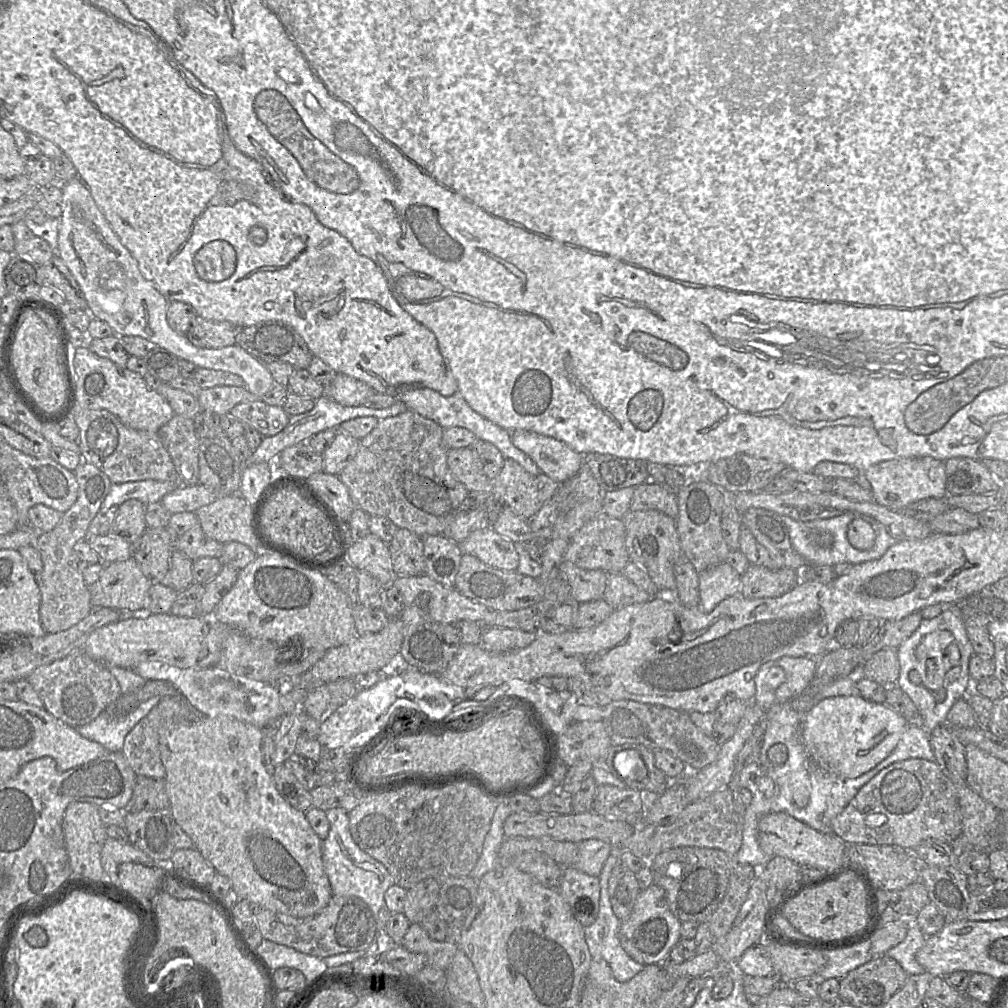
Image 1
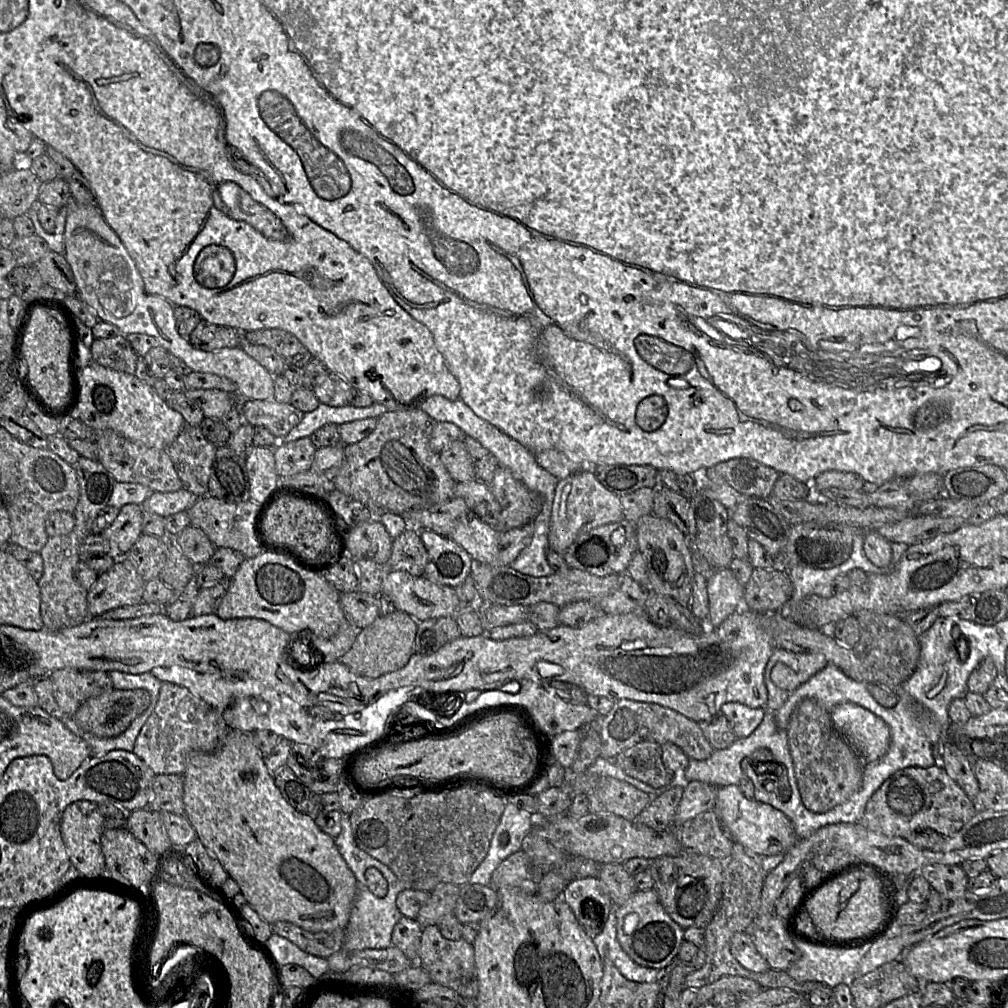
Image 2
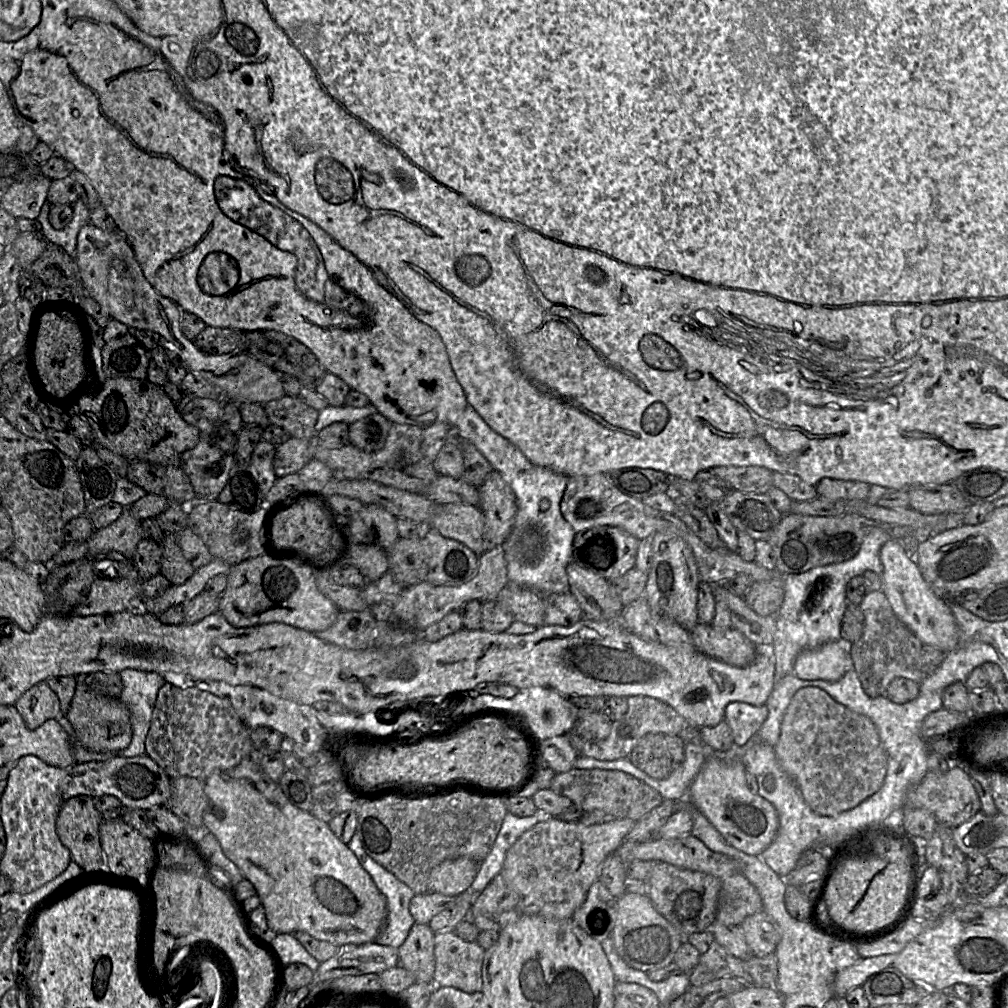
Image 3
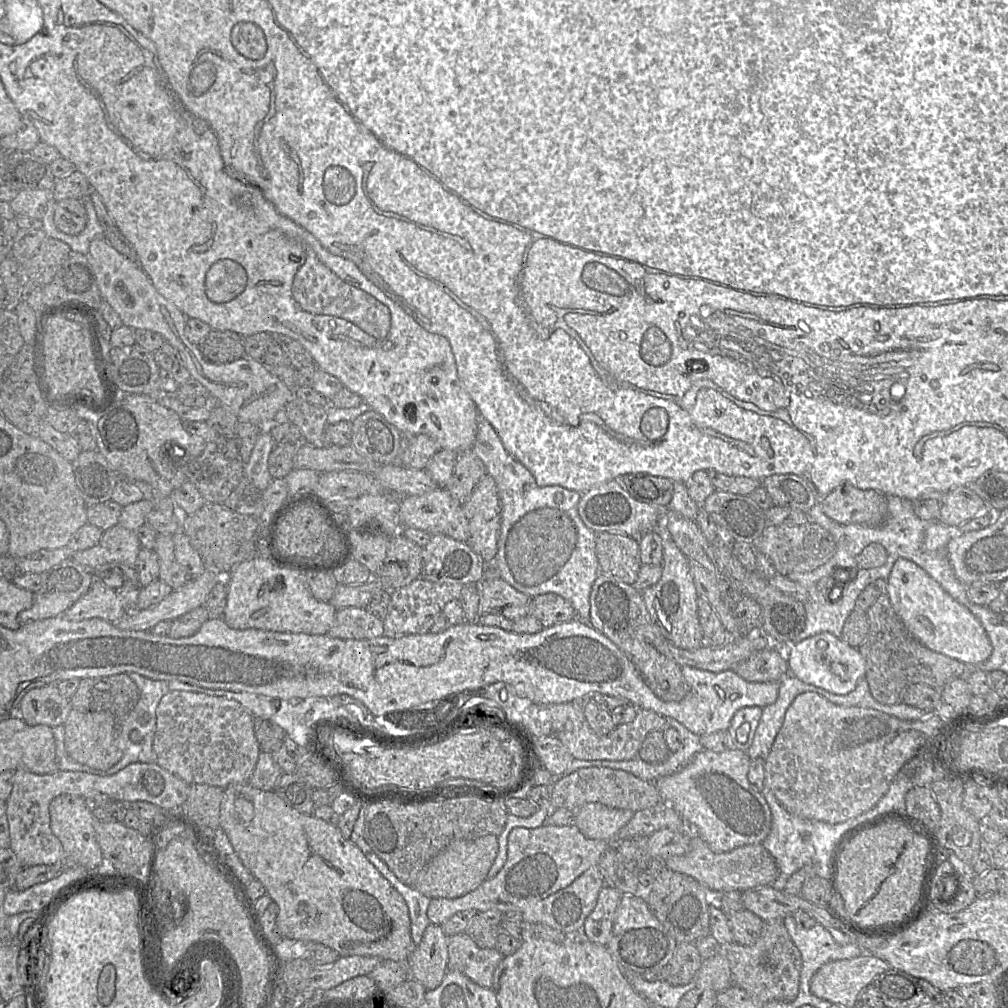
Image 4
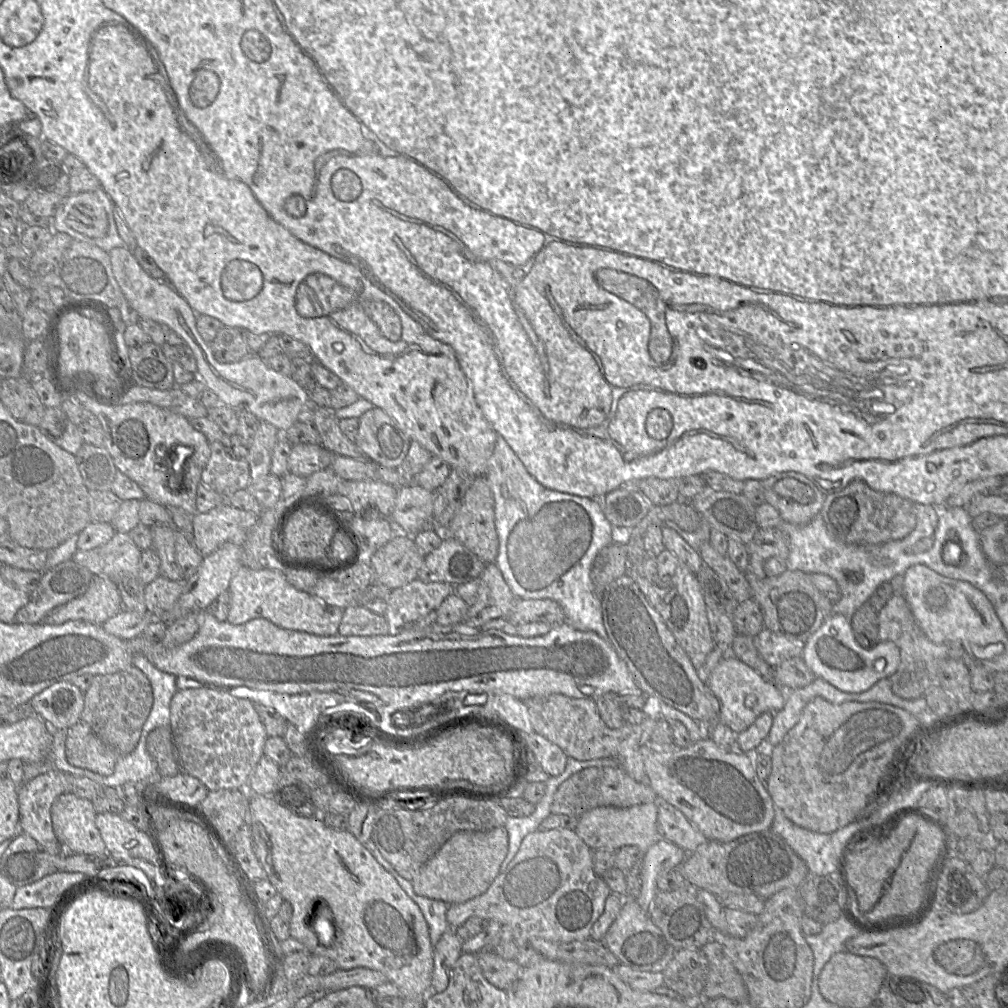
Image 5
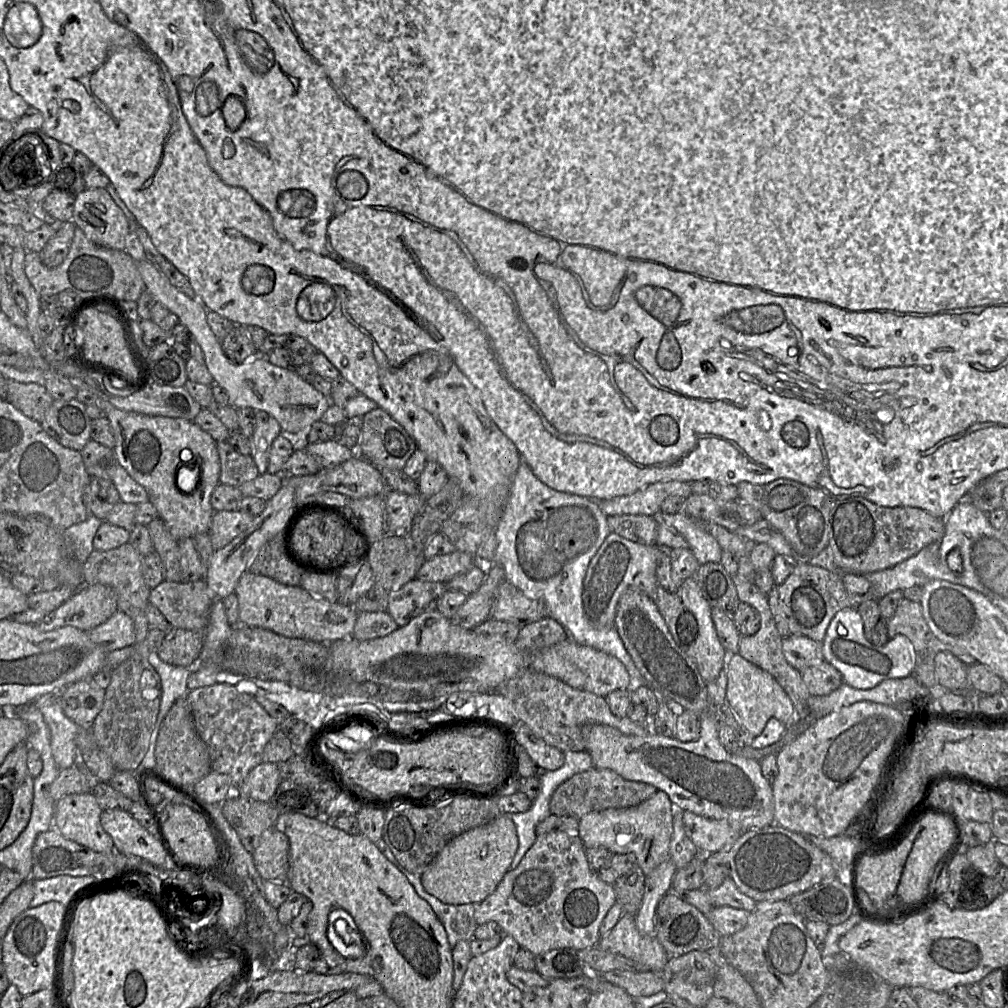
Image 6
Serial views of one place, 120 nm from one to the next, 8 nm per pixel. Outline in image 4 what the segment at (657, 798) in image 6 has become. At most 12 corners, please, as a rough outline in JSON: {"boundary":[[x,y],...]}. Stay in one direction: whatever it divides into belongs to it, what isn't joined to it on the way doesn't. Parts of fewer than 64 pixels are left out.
{"boundary":[[588,803],[576,826],[588,838],[617,842],[635,812]]}

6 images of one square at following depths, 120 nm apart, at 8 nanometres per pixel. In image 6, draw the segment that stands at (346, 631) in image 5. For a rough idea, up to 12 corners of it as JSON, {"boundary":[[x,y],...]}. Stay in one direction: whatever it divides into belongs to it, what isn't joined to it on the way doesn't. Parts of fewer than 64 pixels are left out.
{"boundary":[[387,611],[358,612],[351,637],[387,636],[397,623]]}

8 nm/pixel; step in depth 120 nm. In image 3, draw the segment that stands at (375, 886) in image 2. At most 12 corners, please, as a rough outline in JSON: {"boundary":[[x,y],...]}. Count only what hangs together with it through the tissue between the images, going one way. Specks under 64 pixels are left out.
{"boundary":[[357,829],[347,846],[386,897],[373,942],[399,948],[415,923],[415,893],[365,852]]}

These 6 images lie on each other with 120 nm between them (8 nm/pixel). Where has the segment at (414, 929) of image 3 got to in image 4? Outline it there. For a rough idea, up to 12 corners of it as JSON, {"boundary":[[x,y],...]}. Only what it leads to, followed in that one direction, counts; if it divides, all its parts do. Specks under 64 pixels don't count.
{"boundary":[[430,923],[408,957],[409,976],[427,991],[447,972],[447,936]]}

